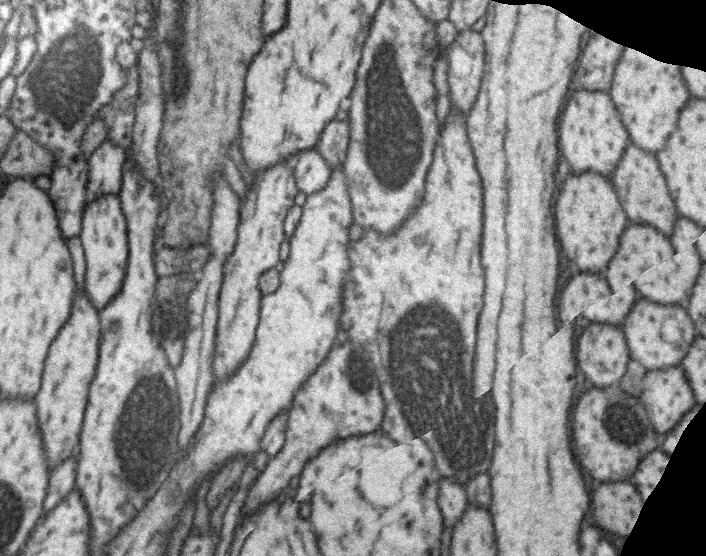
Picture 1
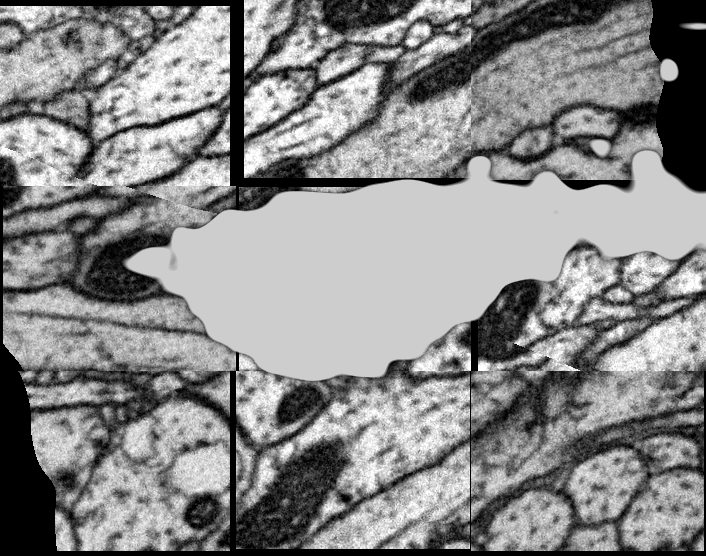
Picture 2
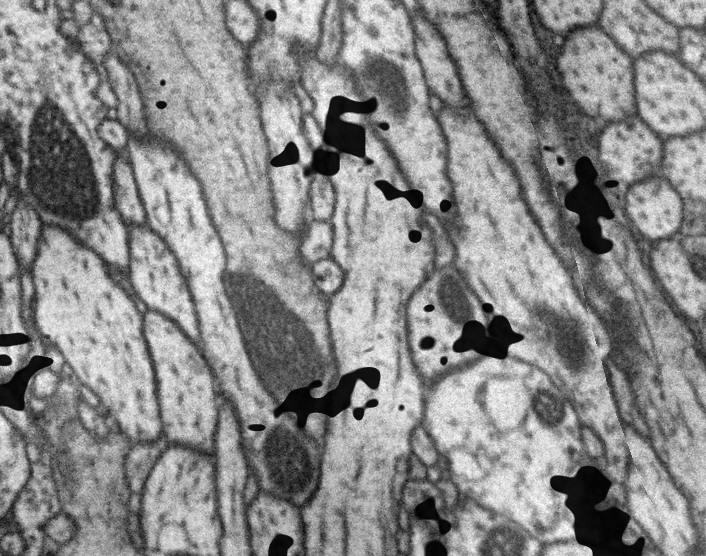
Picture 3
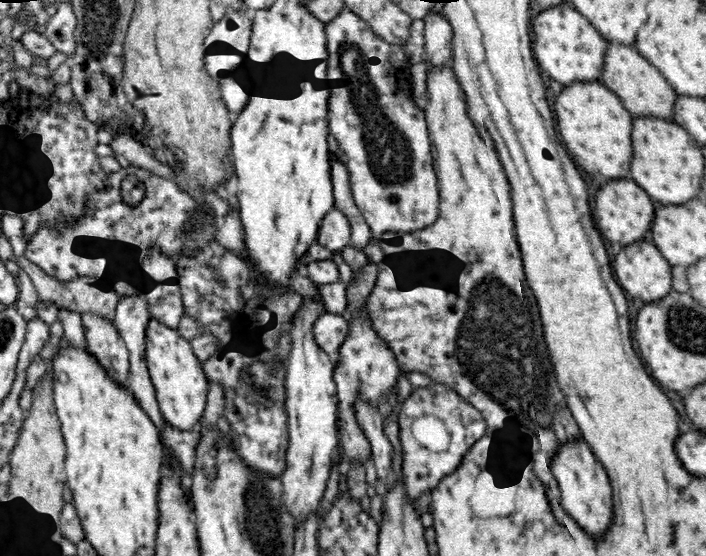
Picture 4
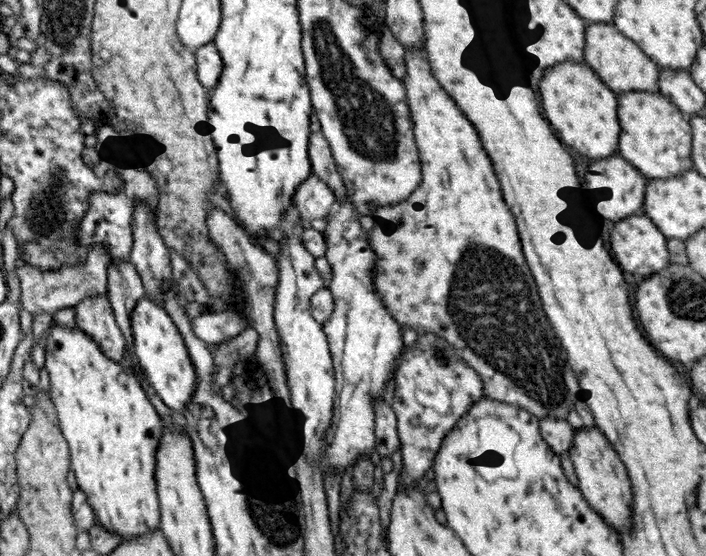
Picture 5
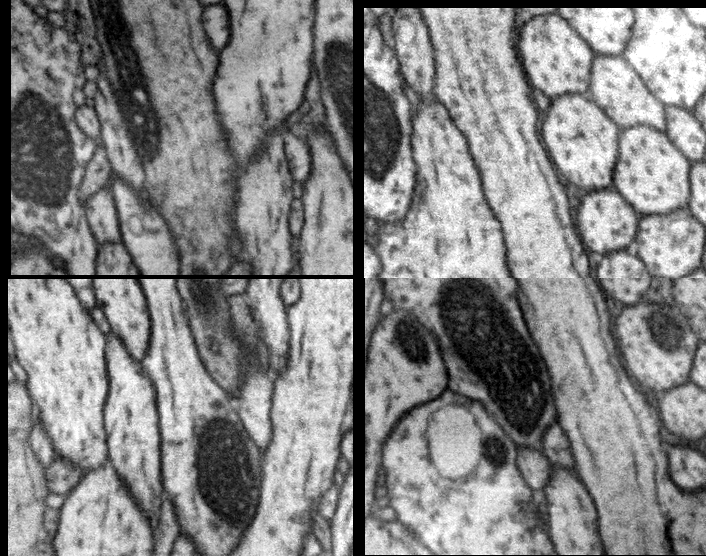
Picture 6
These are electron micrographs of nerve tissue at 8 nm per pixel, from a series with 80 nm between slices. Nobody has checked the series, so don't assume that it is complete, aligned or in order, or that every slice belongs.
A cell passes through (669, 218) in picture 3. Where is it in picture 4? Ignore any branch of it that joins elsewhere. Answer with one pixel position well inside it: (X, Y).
(640, 270)

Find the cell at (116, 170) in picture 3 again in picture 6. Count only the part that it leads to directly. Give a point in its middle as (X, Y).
(101, 215)

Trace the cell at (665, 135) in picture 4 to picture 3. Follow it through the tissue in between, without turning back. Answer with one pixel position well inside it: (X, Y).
(673, 100)

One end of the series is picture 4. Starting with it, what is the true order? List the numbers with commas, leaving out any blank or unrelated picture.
4, 5, 1, 6, 2, 3

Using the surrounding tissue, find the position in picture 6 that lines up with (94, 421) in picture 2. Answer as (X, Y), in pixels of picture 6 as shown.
(378, 532)

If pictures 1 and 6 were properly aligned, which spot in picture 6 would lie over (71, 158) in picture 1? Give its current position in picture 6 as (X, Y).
(69, 233)

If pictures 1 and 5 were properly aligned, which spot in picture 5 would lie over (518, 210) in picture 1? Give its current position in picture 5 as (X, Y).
(515, 136)

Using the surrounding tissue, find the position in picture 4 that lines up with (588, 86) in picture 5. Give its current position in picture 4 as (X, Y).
(607, 113)

